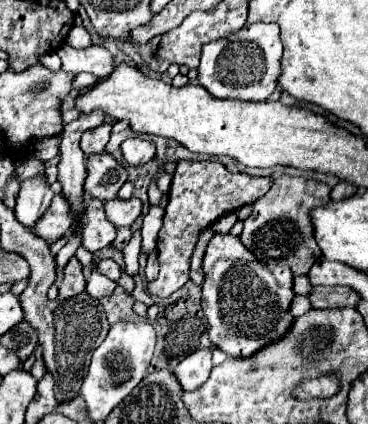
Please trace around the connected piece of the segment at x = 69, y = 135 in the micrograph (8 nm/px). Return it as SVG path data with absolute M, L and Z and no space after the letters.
M91 112L91 114L81 114L75 122L67 124L63 128L61 134L61 144L59 144L59 184L61 184L61 194L67 200L67 204L71 206L71 232L75 230L83 230L85 226L85 214L87 214L87 200L85 200L85 192L83 192L83 182L87 176L87 168L85 168L85 154L79 148L79 140L81 134L85 130L91 130L95 126L99 126L101 122L105 122L105 116L101 112Z

